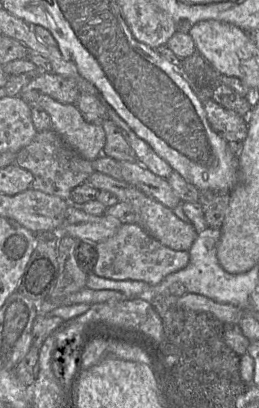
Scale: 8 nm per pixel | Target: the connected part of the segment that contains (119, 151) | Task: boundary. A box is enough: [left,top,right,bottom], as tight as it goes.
[82,112,135,161]

